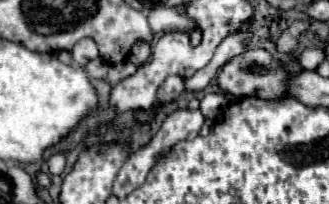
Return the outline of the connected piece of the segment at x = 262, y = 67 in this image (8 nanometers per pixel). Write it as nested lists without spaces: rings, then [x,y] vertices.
[[[249,50],[231,58],[219,76],[219,86],[227,94],[257,98],[285,98],[287,72],[267,50]]]

